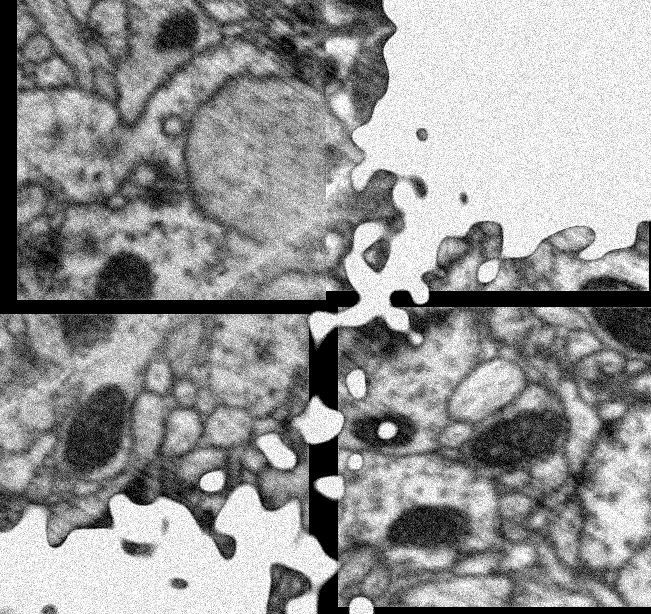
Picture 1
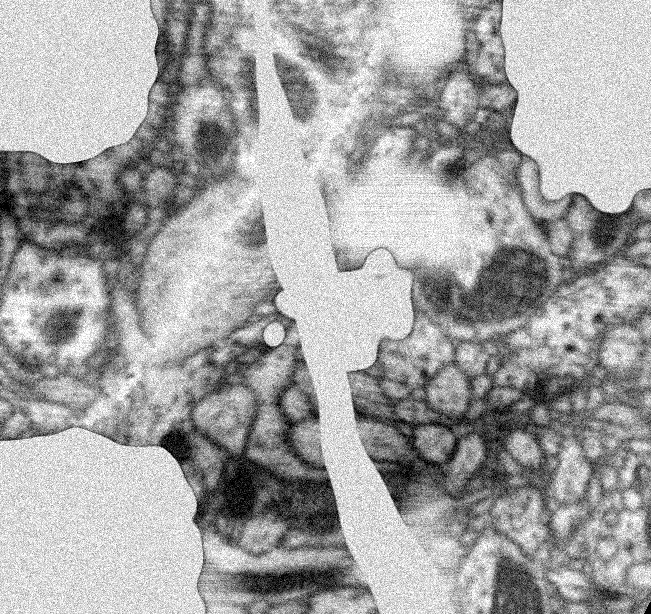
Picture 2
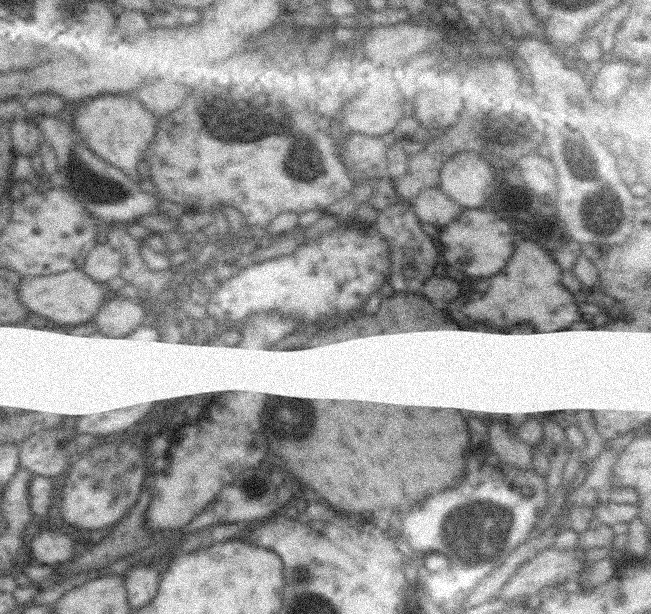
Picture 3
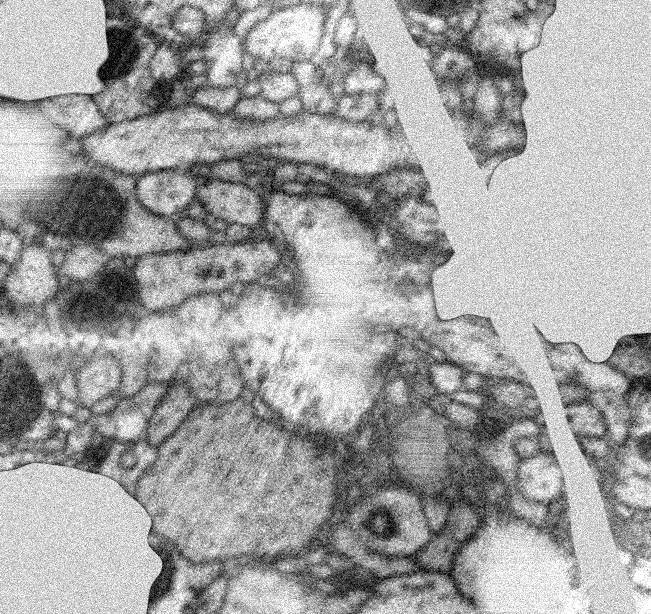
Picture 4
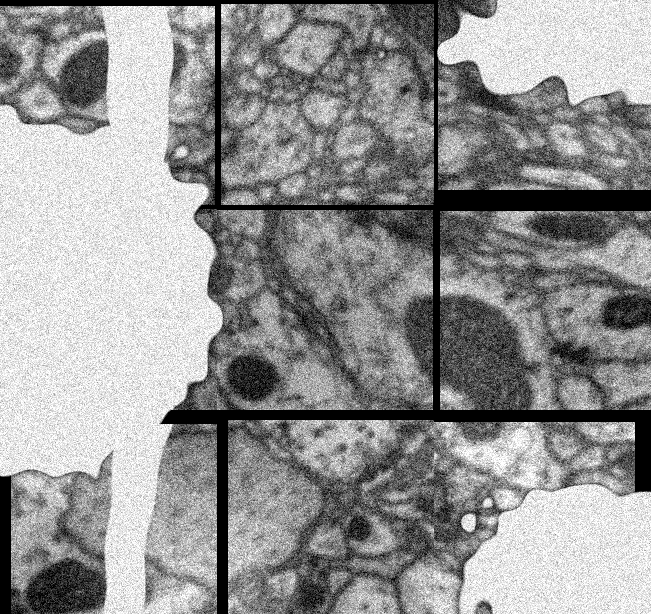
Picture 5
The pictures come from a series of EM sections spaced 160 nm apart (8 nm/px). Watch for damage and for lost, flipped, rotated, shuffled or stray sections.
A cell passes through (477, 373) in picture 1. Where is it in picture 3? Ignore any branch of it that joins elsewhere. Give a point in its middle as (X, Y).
(117, 129)

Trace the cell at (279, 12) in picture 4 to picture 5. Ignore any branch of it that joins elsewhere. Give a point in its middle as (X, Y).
(308, 47)

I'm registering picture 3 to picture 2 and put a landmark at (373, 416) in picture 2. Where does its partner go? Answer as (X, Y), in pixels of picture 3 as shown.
(430, 164)

